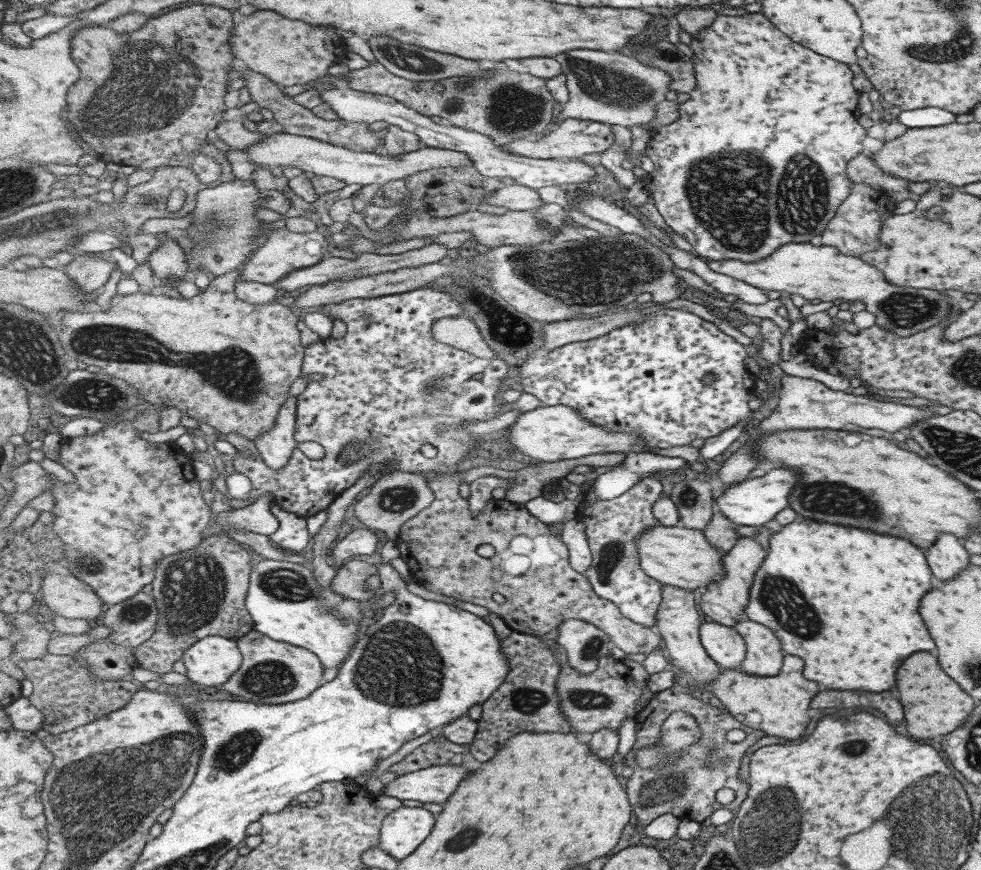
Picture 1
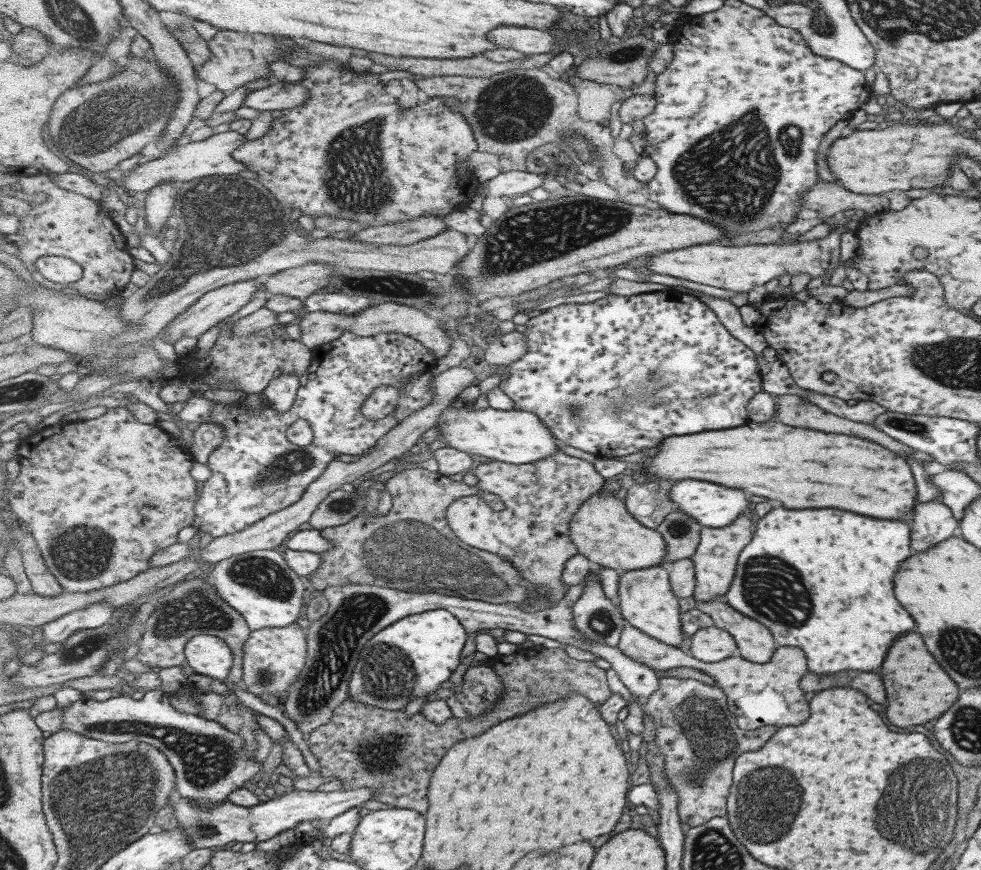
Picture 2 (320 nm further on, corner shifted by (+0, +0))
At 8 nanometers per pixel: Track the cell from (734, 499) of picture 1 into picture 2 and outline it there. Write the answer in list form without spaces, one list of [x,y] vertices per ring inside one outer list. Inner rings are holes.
[[[681,480],[670,487],[670,497],[676,502],[677,509],[689,514],[689,517],[694,517],[699,525],[709,528],[726,527],[734,523],[738,516],[747,513],[749,501],[745,500],[745,496],[748,497],[741,488],[725,488],[707,480]]]

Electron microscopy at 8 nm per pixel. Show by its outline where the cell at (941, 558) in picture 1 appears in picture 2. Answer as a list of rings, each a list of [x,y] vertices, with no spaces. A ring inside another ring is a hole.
[[[915,501],[913,508],[913,528],[911,528],[911,548],[925,550],[937,541],[941,542],[955,534],[958,522],[953,518],[947,505],[939,501]]]

